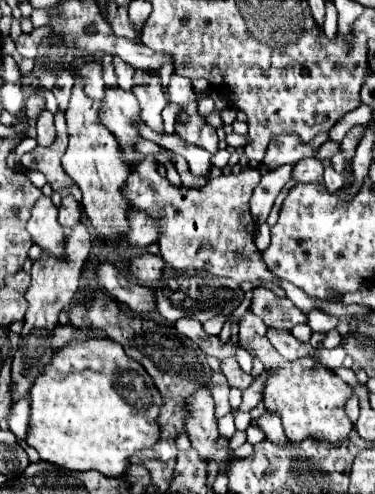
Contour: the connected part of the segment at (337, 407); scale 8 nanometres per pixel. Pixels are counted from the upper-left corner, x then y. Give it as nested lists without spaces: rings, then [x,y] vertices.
[[[250,312],[240,320],[240,344],[246,344],[246,348],[250,348],[250,354],[262,360],[264,368],[274,370],[274,376],[270,376],[264,384],[266,410],[280,416],[284,432],[292,444],[314,438],[338,448],[348,440],[354,428],[346,414],[346,402],[352,396],[352,388],[332,370],[322,366],[316,358],[298,358],[294,362],[282,360],[276,348],[266,340],[266,330],[268,326]]]

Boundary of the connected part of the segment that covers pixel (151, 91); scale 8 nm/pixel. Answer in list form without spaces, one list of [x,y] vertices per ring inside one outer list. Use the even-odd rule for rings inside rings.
[[[152,78],[150,84],[146,86],[134,86],[132,88],[134,96],[140,102],[140,112],[142,112],[142,120],[158,134],[164,134],[164,126],[162,126],[162,110],[166,106],[166,98],[162,92],[162,82],[160,78]]]

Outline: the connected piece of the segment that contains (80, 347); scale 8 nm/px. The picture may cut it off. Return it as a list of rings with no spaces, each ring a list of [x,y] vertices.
[[[92,338],[80,344],[68,344],[56,352],[44,372],[30,388],[30,434],[28,446],[38,450],[40,458],[66,470],[98,470],[106,478],[122,478],[136,450],[152,448],[160,440],[158,414],[164,400],[142,364],[128,358],[124,348],[108,338]]]

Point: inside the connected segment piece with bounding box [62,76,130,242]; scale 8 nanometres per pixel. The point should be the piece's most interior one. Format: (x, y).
(93, 160)

